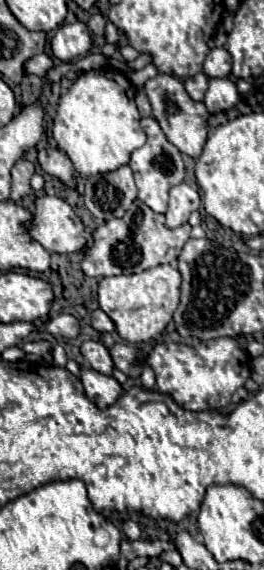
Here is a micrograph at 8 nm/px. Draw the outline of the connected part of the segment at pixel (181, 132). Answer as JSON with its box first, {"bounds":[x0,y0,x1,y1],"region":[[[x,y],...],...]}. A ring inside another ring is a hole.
{"bounds":[144,73,209,157],"region":[[[159,73],[157,77],[149,79],[144,85],[145,92],[151,107],[153,107],[153,115],[155,121],[161,125],[163,133],[167,135],[167,139],[185,155],[189,157],[199,157],[199,153],[203,151],[205,139],[207,139],[207,119],[209,119],[209,111],[205,109],[203,103],[193,101],[191,97],[187,97],[187,91],[183,87],[183,81],[173,77],[173,75],[165,75]]]}

